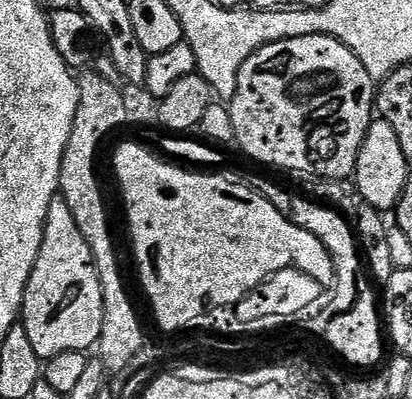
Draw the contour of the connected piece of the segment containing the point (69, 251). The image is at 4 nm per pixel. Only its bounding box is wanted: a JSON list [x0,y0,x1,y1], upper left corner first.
[19,198,103,361]

